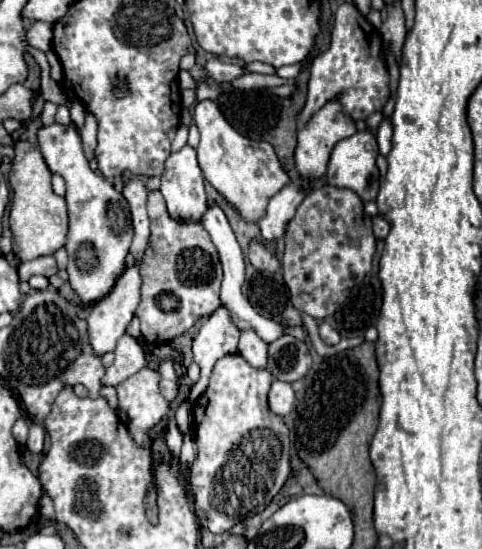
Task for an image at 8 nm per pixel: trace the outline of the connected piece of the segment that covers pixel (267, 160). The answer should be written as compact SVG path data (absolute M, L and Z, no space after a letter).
M213 99L199 101L193 119L201 133L197 159L205 179L241 213L243 219L259 221L265 215L269 199L289 183L289 175L281 167L273 147L265 141L251 141L237 133Z

